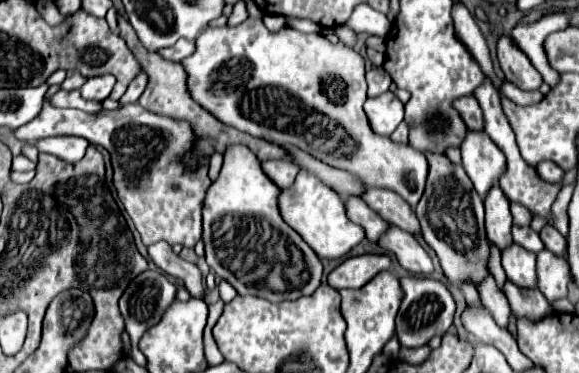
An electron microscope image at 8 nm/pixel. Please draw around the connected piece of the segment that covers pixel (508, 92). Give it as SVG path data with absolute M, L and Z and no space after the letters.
M503 83L503 95L507 99L511 99L515 105L521 105L521 107L527 107L527 105L535 105L543 99L543 93L541 91L523 91L519 87L515 87L513 83Z

